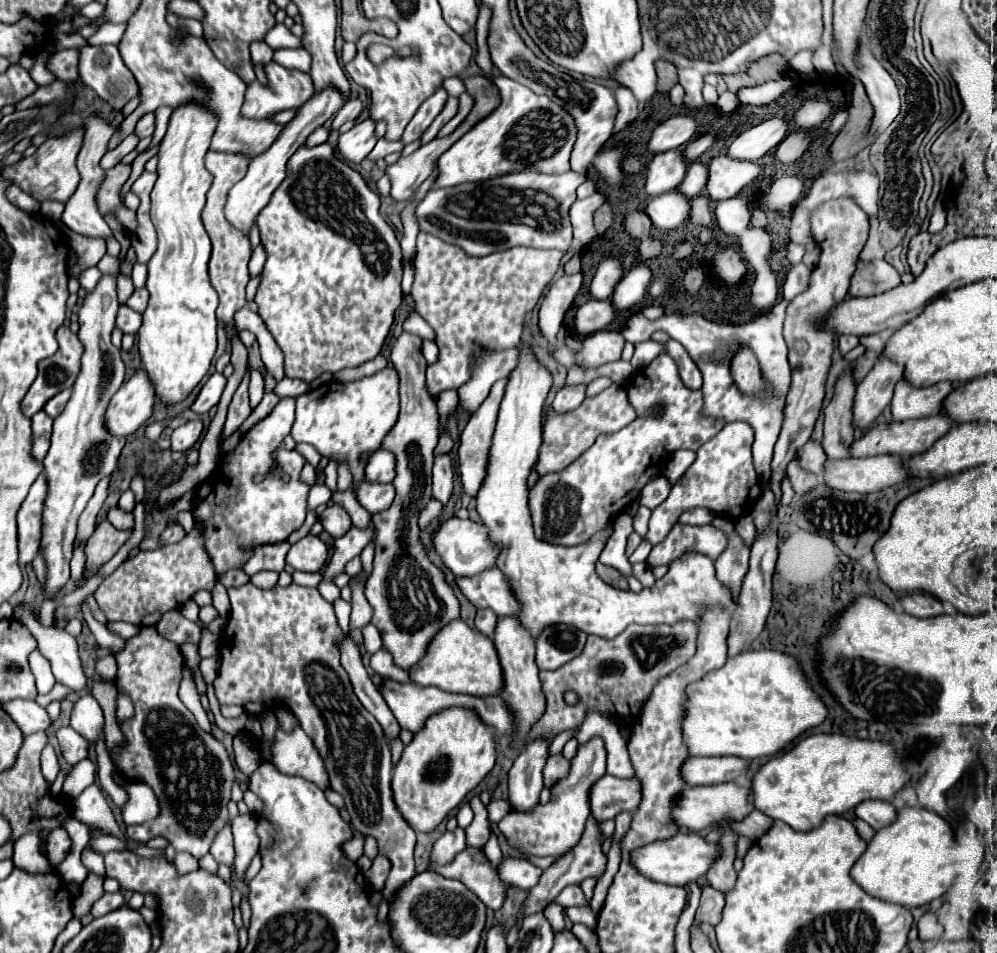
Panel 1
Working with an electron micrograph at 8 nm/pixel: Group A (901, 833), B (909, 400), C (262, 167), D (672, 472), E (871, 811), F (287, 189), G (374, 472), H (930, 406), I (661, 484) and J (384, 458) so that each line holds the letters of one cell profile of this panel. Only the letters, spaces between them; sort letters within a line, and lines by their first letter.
A
B H
C
D
E
F
G J
I

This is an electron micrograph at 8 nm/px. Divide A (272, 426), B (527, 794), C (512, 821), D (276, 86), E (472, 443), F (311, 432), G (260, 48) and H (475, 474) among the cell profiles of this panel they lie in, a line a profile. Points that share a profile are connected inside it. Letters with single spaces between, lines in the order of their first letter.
A
B
C
D
E H
F
G

